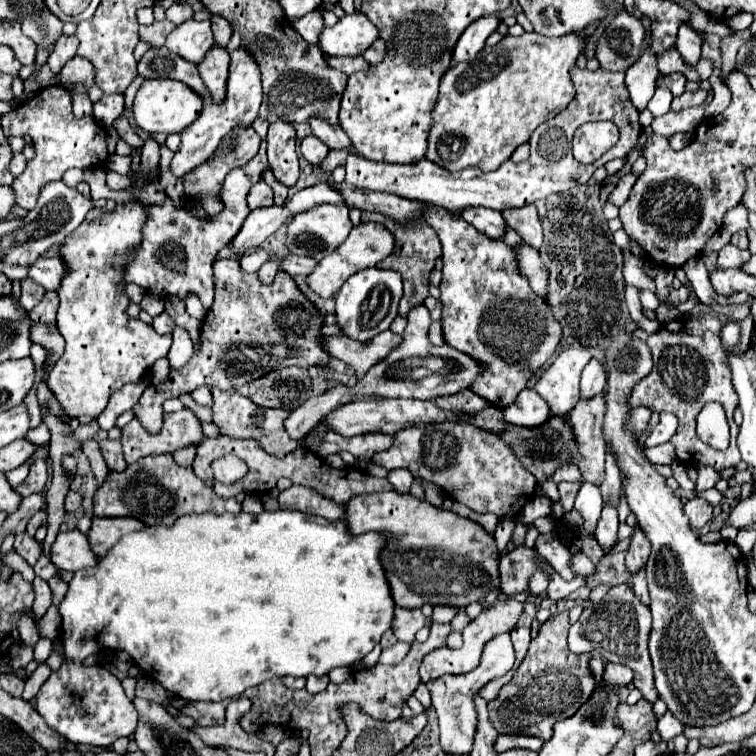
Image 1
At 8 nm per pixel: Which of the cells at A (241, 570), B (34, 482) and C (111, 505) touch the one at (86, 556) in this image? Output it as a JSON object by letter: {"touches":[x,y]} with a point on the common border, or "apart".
{"A":{"touches":[88,567]},"B":"apart","C":"apart"}

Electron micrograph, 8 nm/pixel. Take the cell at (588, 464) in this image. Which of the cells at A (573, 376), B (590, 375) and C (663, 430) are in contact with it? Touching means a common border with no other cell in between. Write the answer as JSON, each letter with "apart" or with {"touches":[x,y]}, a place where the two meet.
{"A":{"touches":[574,407]},"B":{"touches":[593,396]},"C":"apart"}

